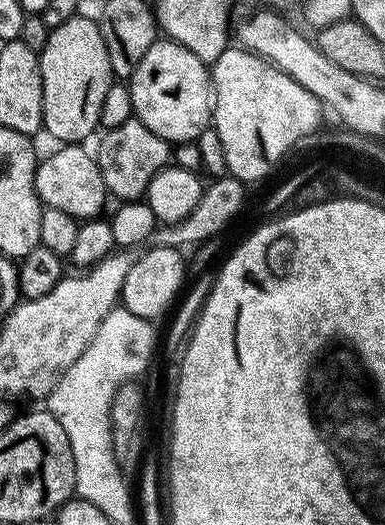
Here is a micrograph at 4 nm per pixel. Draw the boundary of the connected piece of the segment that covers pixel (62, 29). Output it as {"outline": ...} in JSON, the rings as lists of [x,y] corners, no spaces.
{"outline":[[[84,16],[67,20],[63,24],[52,27],[46,46],[40,50],[41,75],[43,76],[43,130],[47,135],[58,138],[61,144],[81,144],[85,137],[99,126],[99,108],[103,108],[103,100],[107,97],[107,88],[115,85],[113,65],[101,35],[101,27]]]}

